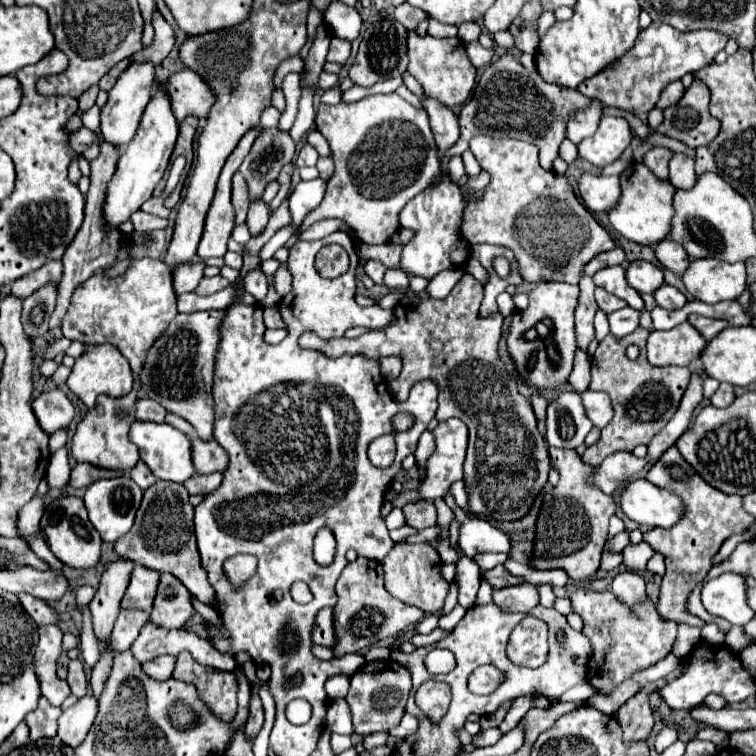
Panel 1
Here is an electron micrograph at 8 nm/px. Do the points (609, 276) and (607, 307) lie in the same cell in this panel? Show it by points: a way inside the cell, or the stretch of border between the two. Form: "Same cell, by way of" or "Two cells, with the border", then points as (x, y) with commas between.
Two cells, with the border (597, 286), (603, 287), (608, 293), (613, 293), (616, 297), (623, 299), (626, 301), (627, 306)

